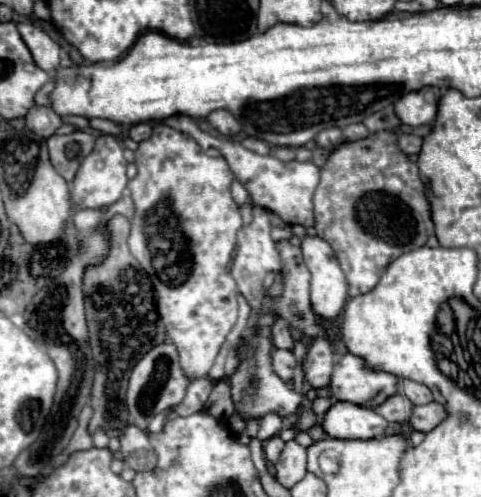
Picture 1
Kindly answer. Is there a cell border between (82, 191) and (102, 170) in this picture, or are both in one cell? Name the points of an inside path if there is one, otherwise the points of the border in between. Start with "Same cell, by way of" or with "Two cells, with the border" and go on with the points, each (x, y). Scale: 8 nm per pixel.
Same cell, by way of (90, 183)

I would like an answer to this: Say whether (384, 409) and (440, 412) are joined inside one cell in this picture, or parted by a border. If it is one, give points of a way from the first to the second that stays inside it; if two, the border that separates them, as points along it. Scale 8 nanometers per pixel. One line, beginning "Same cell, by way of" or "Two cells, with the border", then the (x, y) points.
Two cells, with the border (406, 427), (410, 425), (411, 416), (412, 413), (414, 413), (414, 405)

